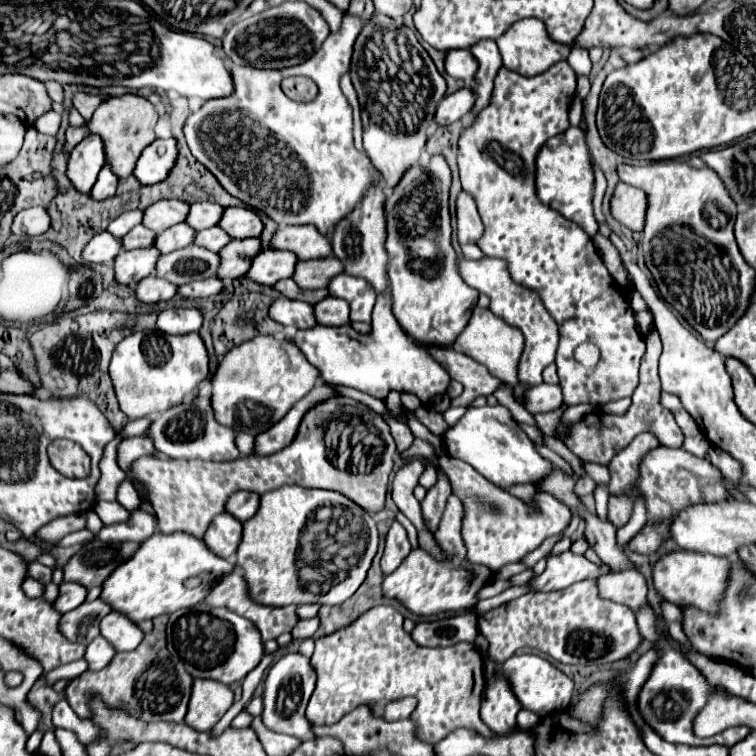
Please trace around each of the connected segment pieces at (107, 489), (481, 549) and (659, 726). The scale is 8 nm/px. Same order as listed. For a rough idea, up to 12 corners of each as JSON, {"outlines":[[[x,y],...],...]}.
{"outlines":[[[120,437],[110,441],[100,461],[98,501],[116,501],[126,473],[116,465]],[[462,460],[439,464],[464,503],[470,563],[496,573],[562,533],[572,509],[530,509]],[[678,651],[654,663],[640,689],[642,719],[668,743],[742,741],[736,727],[698,739],[692,721],[712,685]]]}

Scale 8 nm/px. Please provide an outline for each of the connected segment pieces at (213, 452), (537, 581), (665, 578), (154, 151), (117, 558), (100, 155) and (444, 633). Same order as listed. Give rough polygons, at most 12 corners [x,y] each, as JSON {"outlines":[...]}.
{"outlines":[[[204,399],[152,419],[146,435],[172,459],[234,461],[234,431]],[[572,551],[548,555],[542,575],[530,585],[556,591],[580,579],[596,579],[610,569],[596,567]],[[672,551],[652,565],[656,591],[716,613],[732,561]],[[176,139],[144,149],[134,175],[142,185],[164,181],[178,159]],[[86,543],[64,581],[92,589],[128,561],[140,543]],[[92,133],[72,149],[68,177],[86,193],[106,163],[104,141]],[[468,613],[418,623],[412,639],[422,647],[474,643],[476,619]]]}

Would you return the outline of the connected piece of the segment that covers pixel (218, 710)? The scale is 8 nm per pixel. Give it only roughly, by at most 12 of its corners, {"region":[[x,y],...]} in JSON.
{"region":[[194,681],[184,723],[210,731],[234,701],[228,685]]}

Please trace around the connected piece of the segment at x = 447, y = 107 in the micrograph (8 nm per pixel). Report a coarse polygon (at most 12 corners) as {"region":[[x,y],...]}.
{"region":[[470,87],[454,91],[438,107],[438,123],[450,125],[468,117],[476,93]]}

